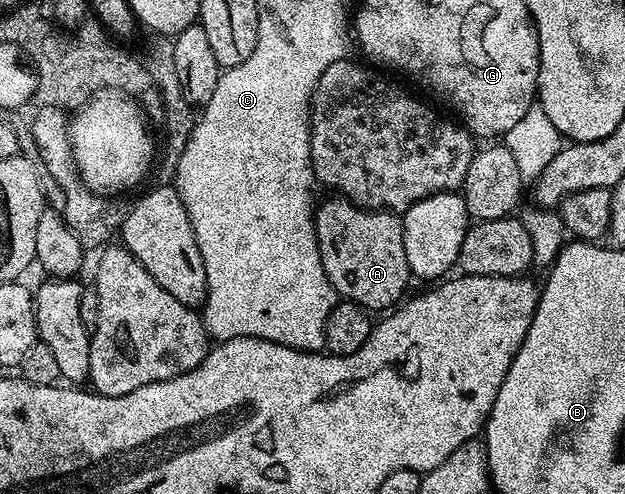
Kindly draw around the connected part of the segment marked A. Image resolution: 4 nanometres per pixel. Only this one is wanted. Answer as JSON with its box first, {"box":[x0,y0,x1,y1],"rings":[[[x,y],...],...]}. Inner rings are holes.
{"box":[314,196,409,312],"rings":[[[343,196],[331,197],[314,210],[320,263],[330,284],[341,299],[357,302],[369,312],[391,311],[409,293],[401,215],[391,210],[366,210]]]}

